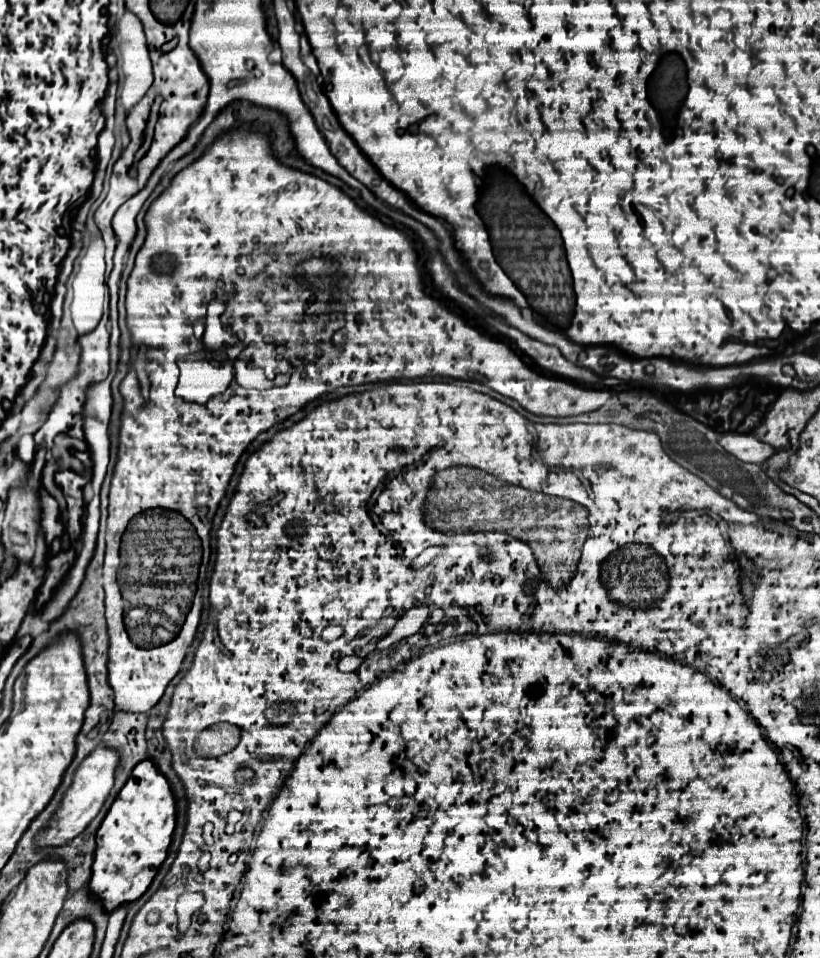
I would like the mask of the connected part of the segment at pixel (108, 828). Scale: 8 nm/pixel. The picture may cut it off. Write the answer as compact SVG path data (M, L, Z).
M144 760L134 768L96 832L96 854L88 890L100 900L104 912L110 914L138 900L148 890L160 864L166 860L174 826L176 806L170 784L154 770L154 762Z

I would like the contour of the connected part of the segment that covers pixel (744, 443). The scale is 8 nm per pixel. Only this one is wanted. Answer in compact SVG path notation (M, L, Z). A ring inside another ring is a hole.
M722 434L720 444L726 452L734 454L738 460L758 464L758 466L762 466L770 456L776 454L774 446L760 442L752 434Z

